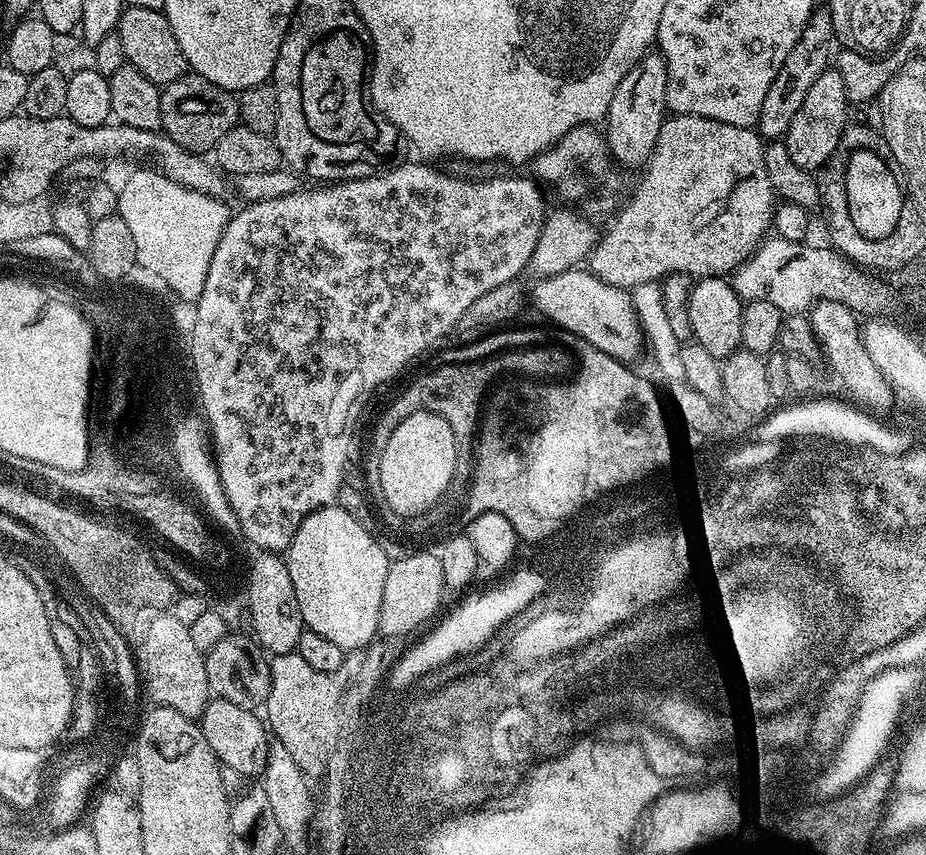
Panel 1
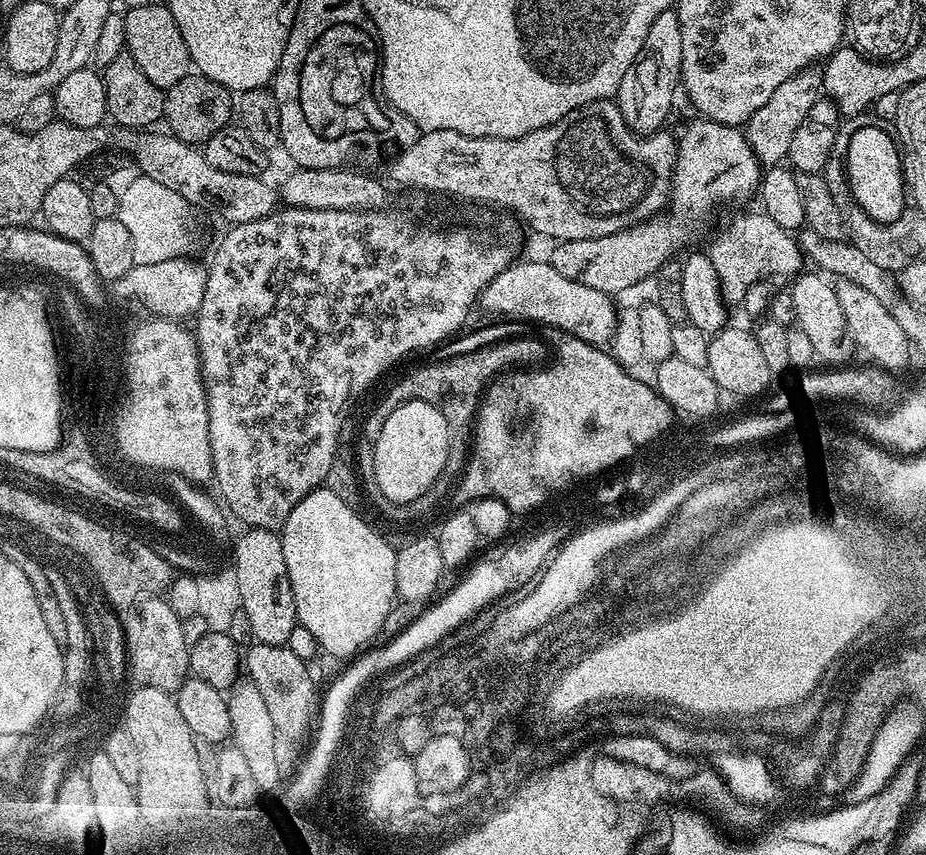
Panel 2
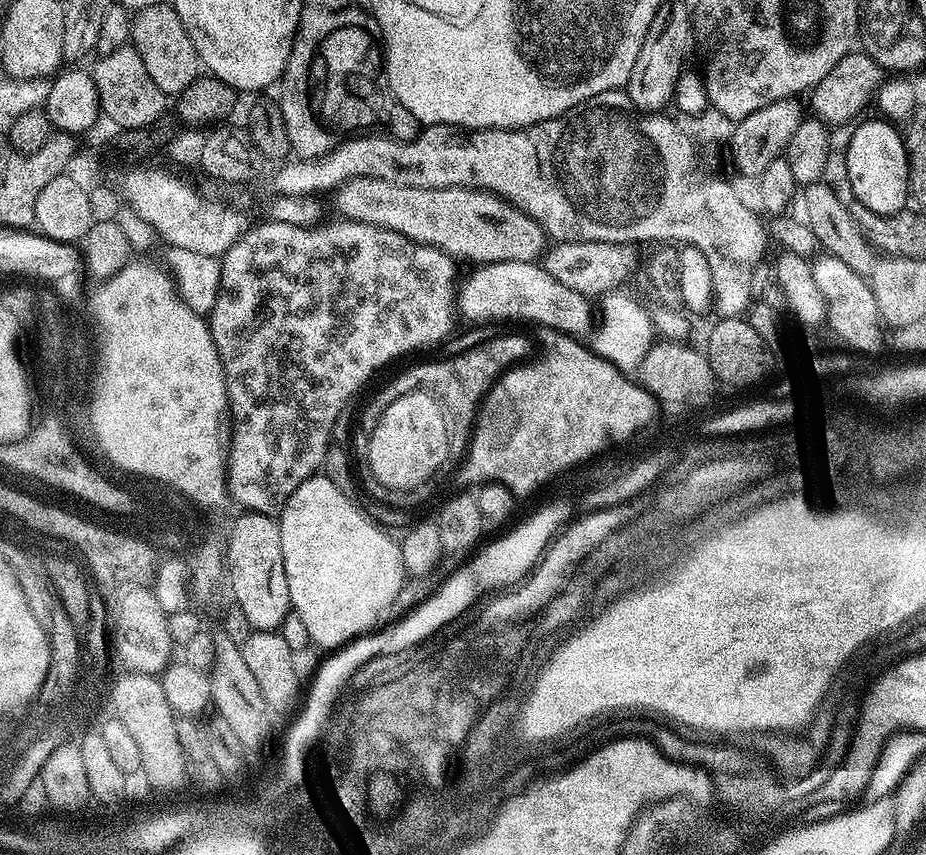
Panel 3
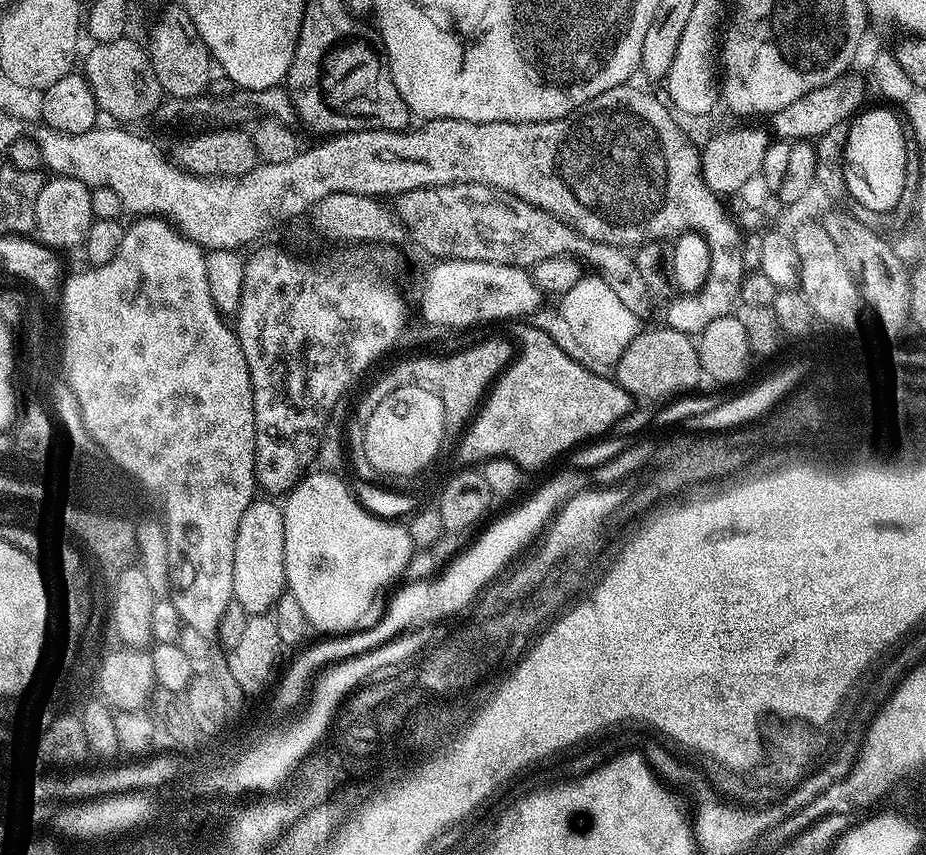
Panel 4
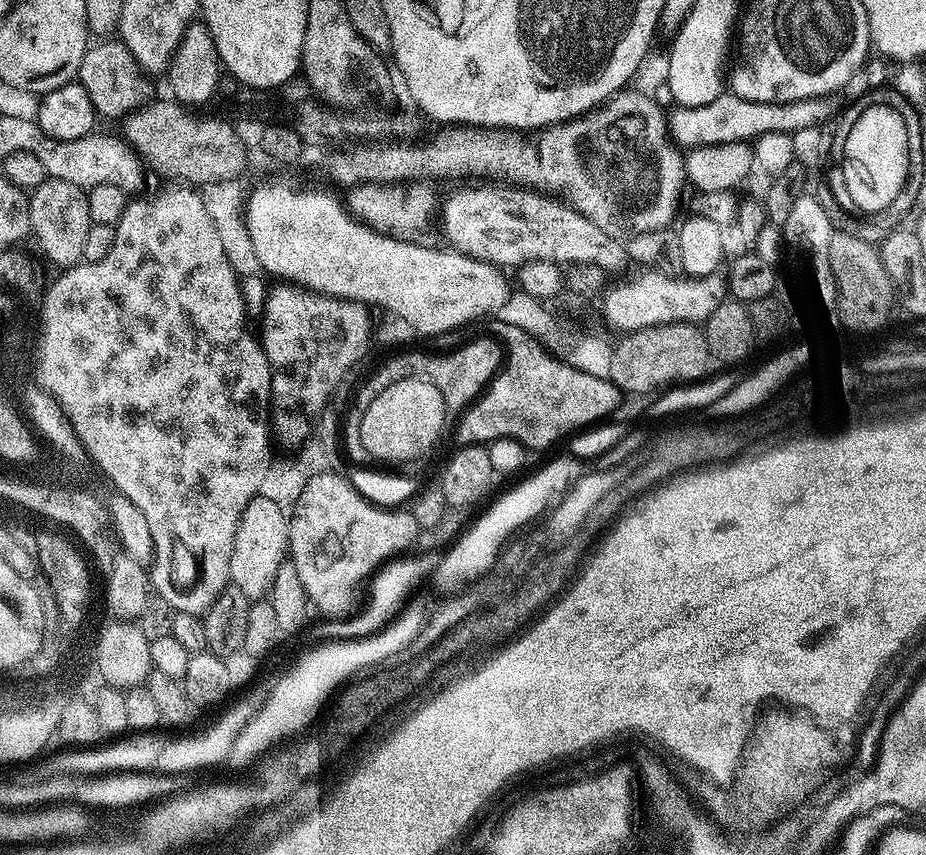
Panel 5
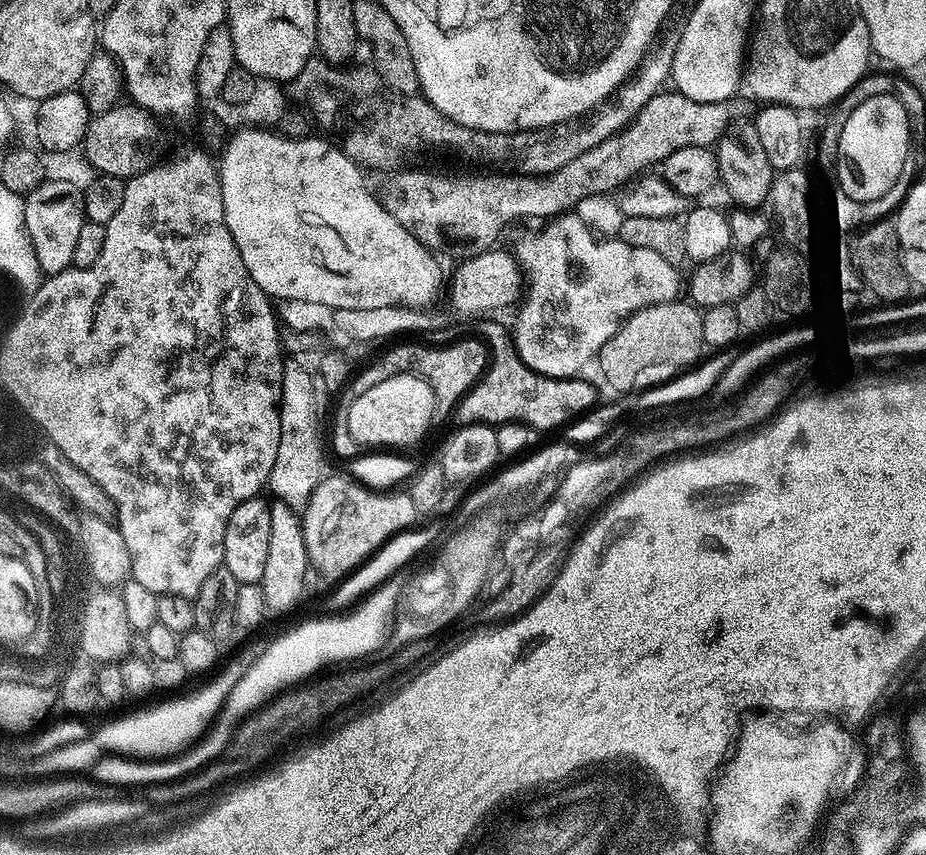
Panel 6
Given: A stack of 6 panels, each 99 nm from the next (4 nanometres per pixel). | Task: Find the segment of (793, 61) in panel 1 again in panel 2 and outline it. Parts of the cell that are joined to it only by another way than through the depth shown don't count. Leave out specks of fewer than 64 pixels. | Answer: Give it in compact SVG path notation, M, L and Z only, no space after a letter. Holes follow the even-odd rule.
M809 66L801 70L797 76L791 76L786 82L782 82L782 86L778 86L778 90L770 94L766 106L754 110L754 114L748 119L746 125L746 135L748 144L761 165L764 163L764 166L776 166L787 157L794 133L798 130L798 126L802 126L802 122L806 122L814 102L821 99L821 96L821 69Z

